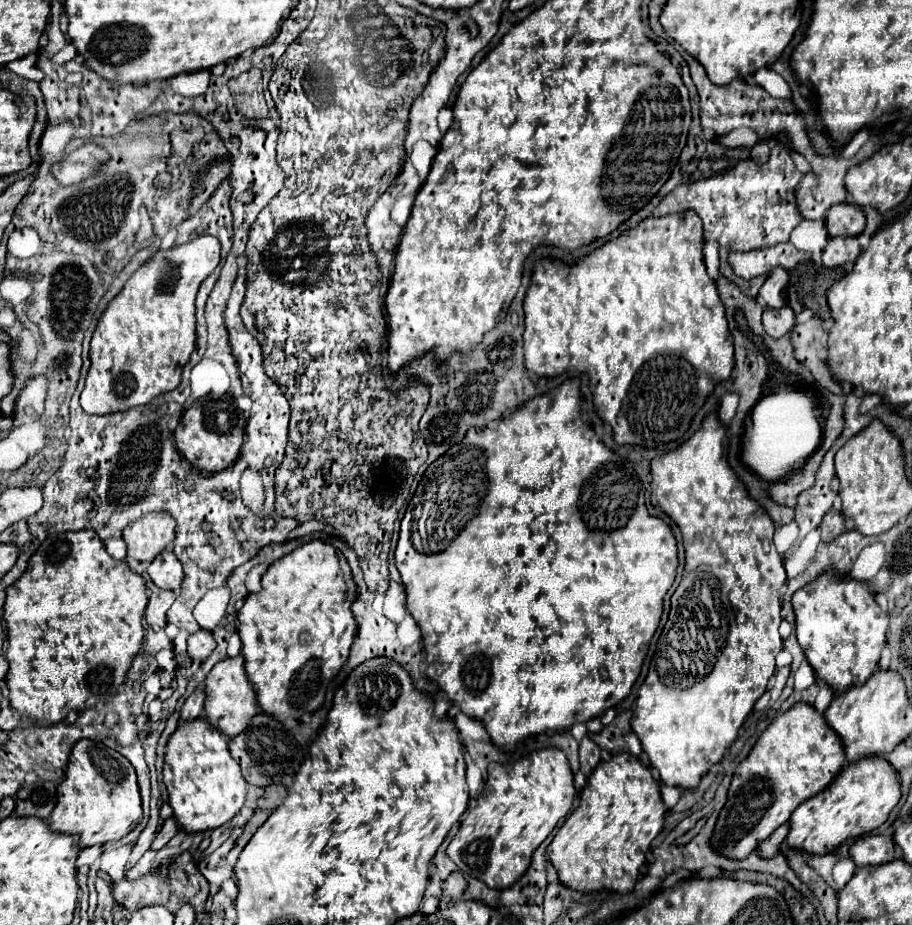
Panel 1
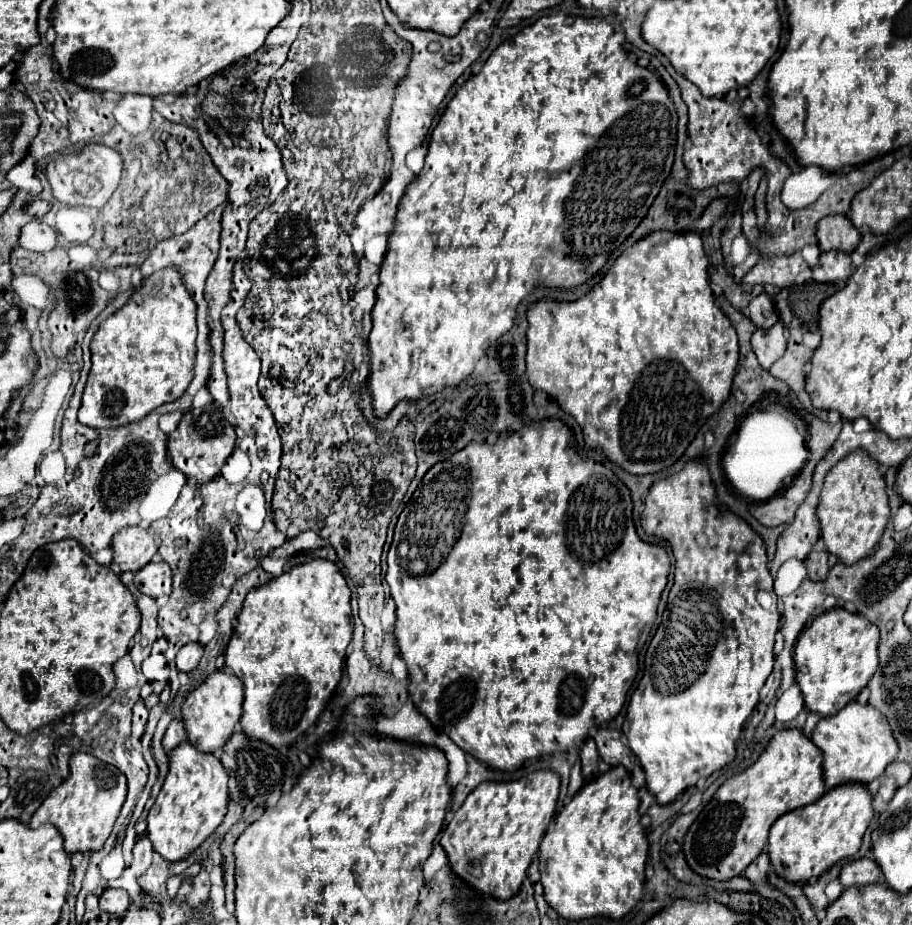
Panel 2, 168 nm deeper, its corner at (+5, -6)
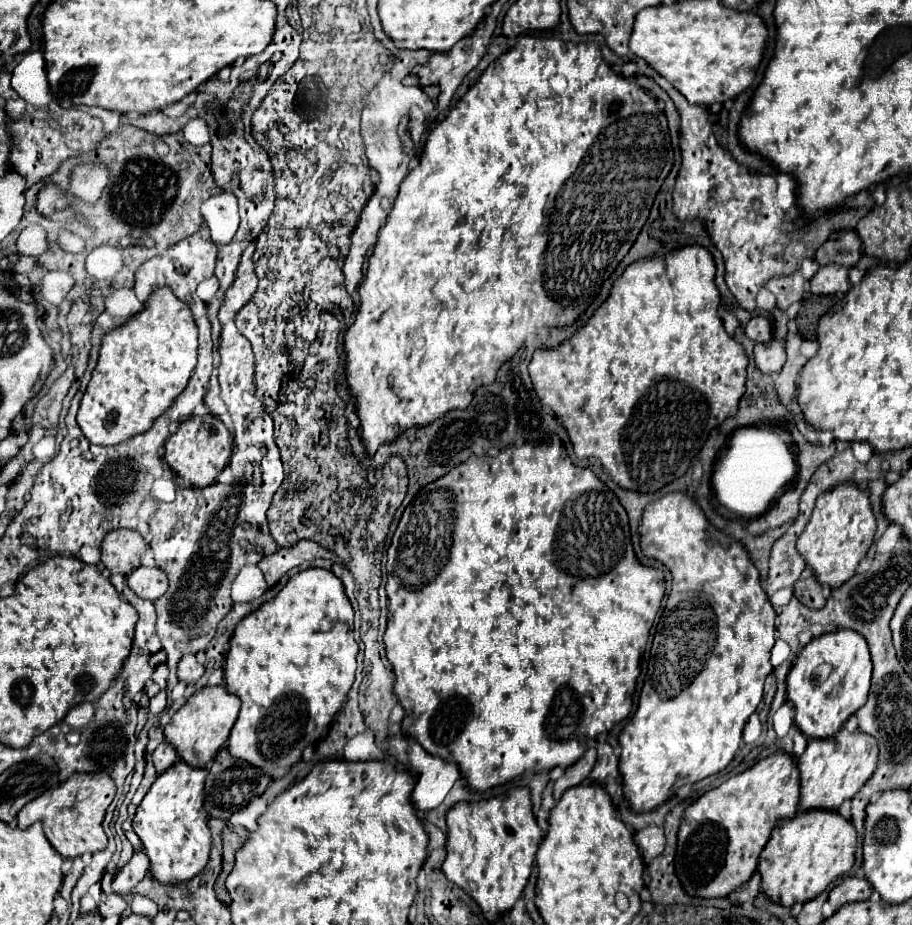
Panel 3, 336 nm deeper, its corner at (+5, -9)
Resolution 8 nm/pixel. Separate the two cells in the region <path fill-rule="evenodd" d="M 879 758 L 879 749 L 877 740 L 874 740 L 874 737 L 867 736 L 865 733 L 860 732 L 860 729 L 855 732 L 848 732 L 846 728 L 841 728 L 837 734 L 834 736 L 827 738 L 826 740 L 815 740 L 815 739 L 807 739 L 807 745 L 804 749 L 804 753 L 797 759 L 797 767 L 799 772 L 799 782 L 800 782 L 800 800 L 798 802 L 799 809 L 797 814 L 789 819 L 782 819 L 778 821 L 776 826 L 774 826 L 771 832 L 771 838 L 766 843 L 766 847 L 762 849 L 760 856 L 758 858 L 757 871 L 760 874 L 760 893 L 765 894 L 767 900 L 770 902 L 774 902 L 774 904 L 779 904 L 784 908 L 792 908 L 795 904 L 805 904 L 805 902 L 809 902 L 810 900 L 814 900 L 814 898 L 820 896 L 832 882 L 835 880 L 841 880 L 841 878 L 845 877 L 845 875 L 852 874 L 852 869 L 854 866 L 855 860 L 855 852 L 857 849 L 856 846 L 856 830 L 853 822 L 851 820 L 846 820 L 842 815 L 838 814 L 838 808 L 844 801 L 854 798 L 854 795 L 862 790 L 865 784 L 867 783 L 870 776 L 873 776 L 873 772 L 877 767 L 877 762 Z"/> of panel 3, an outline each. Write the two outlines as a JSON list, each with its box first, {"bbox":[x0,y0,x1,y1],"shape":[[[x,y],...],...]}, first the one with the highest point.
[{"bbox":[797,728,879,811],"shape":[[[841,728],[826,740],[807,739],[804,753],[797,759],[800,782],[799,811],[837,811],[844,801],[854,798],[862,790],[877,767],[879,749],[877,740],[860,732]]]},{"bbox":[758,810,856,908],"shape":[[[798,810],[794,817],[778,821],[758,858],[760,893],[784,908],[814,900],[832,882],[852,874],[856,836],[853,822],[838,811]]]}]

